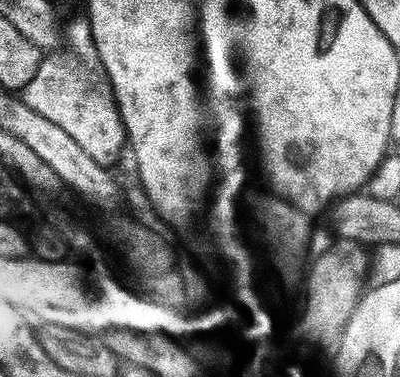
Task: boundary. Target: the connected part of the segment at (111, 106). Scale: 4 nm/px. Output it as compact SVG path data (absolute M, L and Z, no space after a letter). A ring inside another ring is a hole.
M86 17L73 20L71 28L68 31L66 28L65 46L44 58L33 81L23 87L21 98L37 113L55 125L61 125L61 129L65 129L65 133L69 133L69 137L73 137L73 141L77 141L77 145L81 145L81 149L85 149L85 153L97 161L97 165L114 168L123 151L125 155L127 130L121 121L119 107L115 104L111 84L103 73L91 22Z

